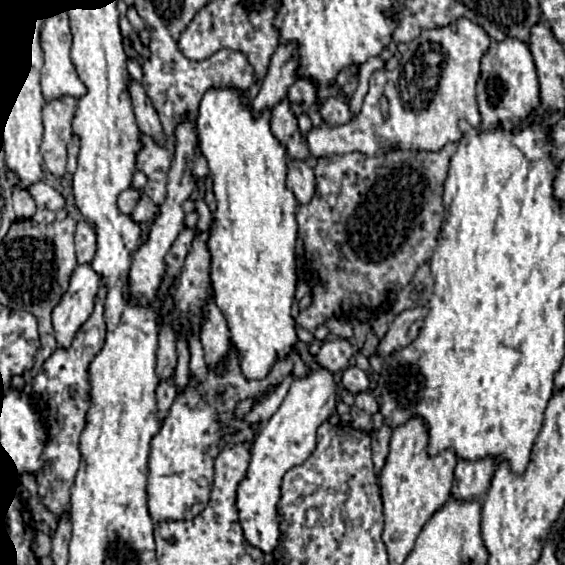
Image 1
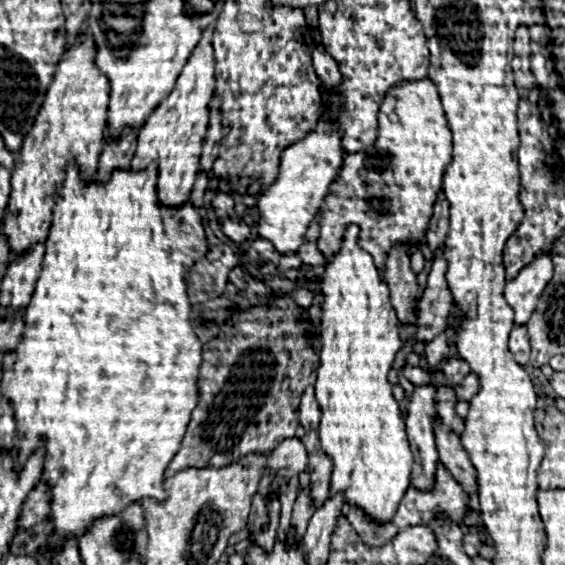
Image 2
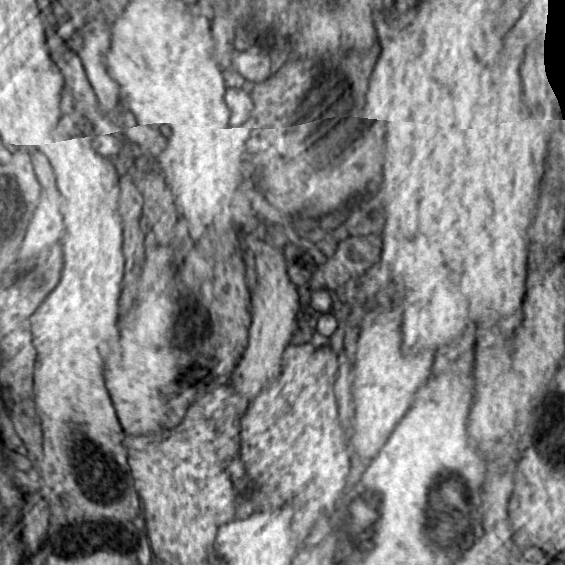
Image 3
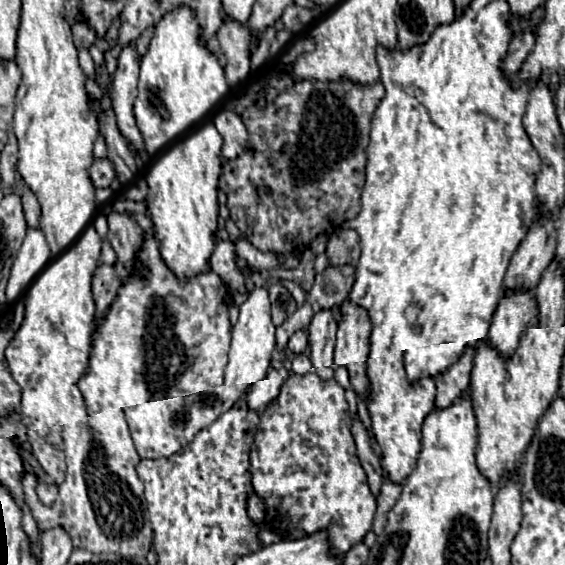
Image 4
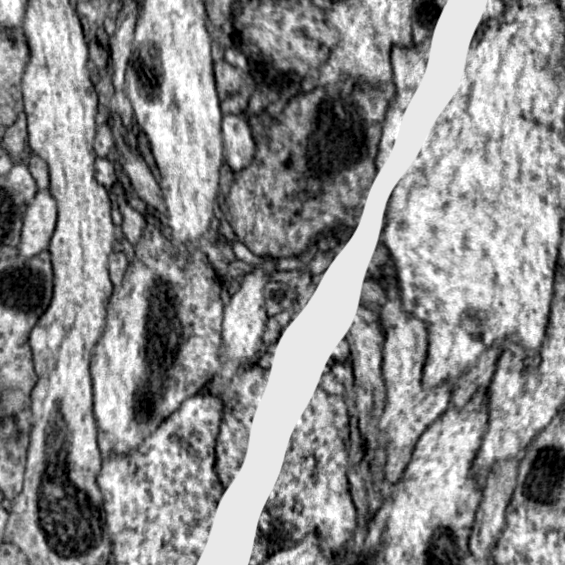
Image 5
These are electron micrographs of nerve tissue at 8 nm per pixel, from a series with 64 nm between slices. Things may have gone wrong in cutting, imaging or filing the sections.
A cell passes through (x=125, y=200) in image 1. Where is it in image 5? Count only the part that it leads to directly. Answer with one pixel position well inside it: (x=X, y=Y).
(x=104, y=142)

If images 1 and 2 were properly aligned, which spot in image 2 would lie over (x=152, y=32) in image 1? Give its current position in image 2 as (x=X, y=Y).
(x=462, y=553)

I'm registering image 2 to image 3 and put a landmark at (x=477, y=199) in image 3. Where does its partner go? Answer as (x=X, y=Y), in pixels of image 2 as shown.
(x=89, y=326)

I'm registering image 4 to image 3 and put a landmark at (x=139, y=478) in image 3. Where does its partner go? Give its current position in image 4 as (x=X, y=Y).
(x=154, y=512)

